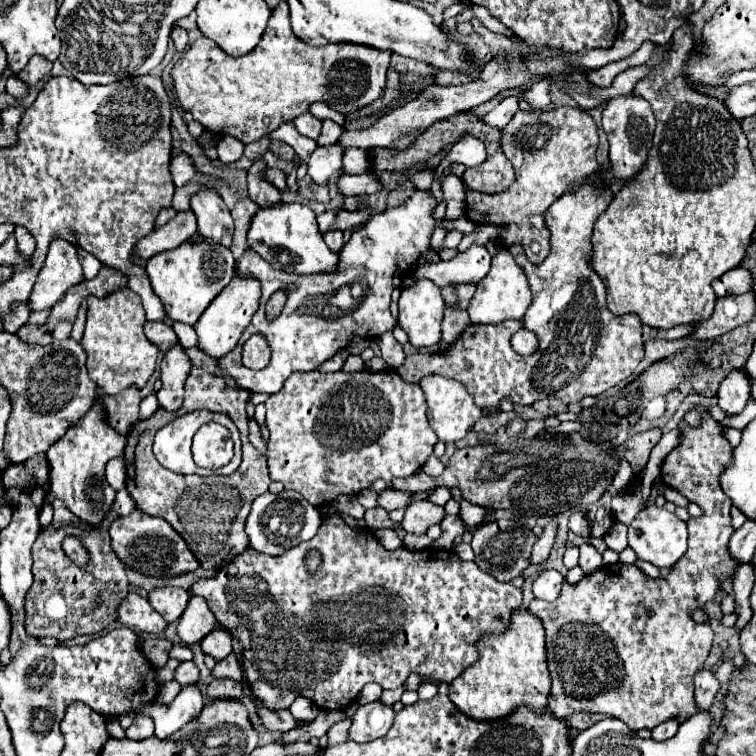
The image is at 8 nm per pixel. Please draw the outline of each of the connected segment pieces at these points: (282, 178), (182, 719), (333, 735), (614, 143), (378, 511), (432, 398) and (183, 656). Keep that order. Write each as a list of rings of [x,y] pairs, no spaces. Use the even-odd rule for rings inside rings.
[[[269,169],[267,175],[269,175],[267,179],[269,179],[277,189],[281,189],[281,191],[285,189],[285,185],[287,185],[287,175],[285,175],[281,169]]]
[[[197,683],[183,685],[179,695],[169,705],[161,705],[157,701],[145,703],[137,713],[147,715],[155,723],[155,735],[159,739],[171,737],[177,729],[181,729],[189,719],[197,717],[203,709],[203,695]]]
[[[343,719],[339,721],[337,725],[333,725],[329,731],[327,731],[327,737],[329,737],[329,745],[337,745],[337,743],[343,743],[347,741],[347,729],[351,727],[351,719]]]
[[[617,97],[611,99],[603,109],[603,129],[609,139],[609,157],[611,157],[611,169],[613,177],[619,181],[629,181],[635,177],[643,165],[647,163],[649,149],[653,147],[653,131],[655,131],[655,115],[651,111],[651,105],[641,97]]]
[[[373,507],[365,511],[365,521],[367,521],[370,529],[385,529],[389,527],[391,519],[389,519],[389,511],[381,509],[381,507]]]
[[[429,375],[429,377],[421,379],[419,385],[427,399],[429,425],[437,433],[439,441],[451,443],[451,441],[463,439],[469,433],[469,429],[475,425],[475,421],[481,417],[481,409],[473,403],[473,397],[467,393],[467,389],[459,381],[453,381],[453,379],[441,377],[441,375]]]
[[[173,645],[173,649],[169,651],[169,657],[173,657],[173,659],[177,659],[177,661],[187,661],[187,659],[191,659],[193,657],[193,653],[191,653],[191,649],[187,647],[187,645]]]

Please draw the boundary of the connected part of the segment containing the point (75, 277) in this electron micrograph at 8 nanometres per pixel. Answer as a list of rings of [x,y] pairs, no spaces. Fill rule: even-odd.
[[[53,239],[43,269],[37,275],[29,295],[29,311],[51,309],[69,287],[83,281],[83,269],[77,259],[77,247],[63,239]]]

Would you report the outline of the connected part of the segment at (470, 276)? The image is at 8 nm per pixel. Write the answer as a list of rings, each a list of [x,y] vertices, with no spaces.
[[[471,245],[451,261],[419,263],[411,273],[411,279],[419,281],[427,277],[439,287],[445,287],[447,283],[477,283],[489,273],[489,263],[491,255],[487,249],[481,245]]]

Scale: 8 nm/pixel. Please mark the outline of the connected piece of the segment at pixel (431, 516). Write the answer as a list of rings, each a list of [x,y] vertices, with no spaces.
[[[429,499],[413,501],[413,503],[407,507],[401,525],[403,525],[405,531],[409,531],[409,533],[413,533],[413,535],[423,535],[429,525],[441,523],[445,515],[447,515],[447,513],[445,513],[445,507],[435,505],[435,503],[431,503]]]

